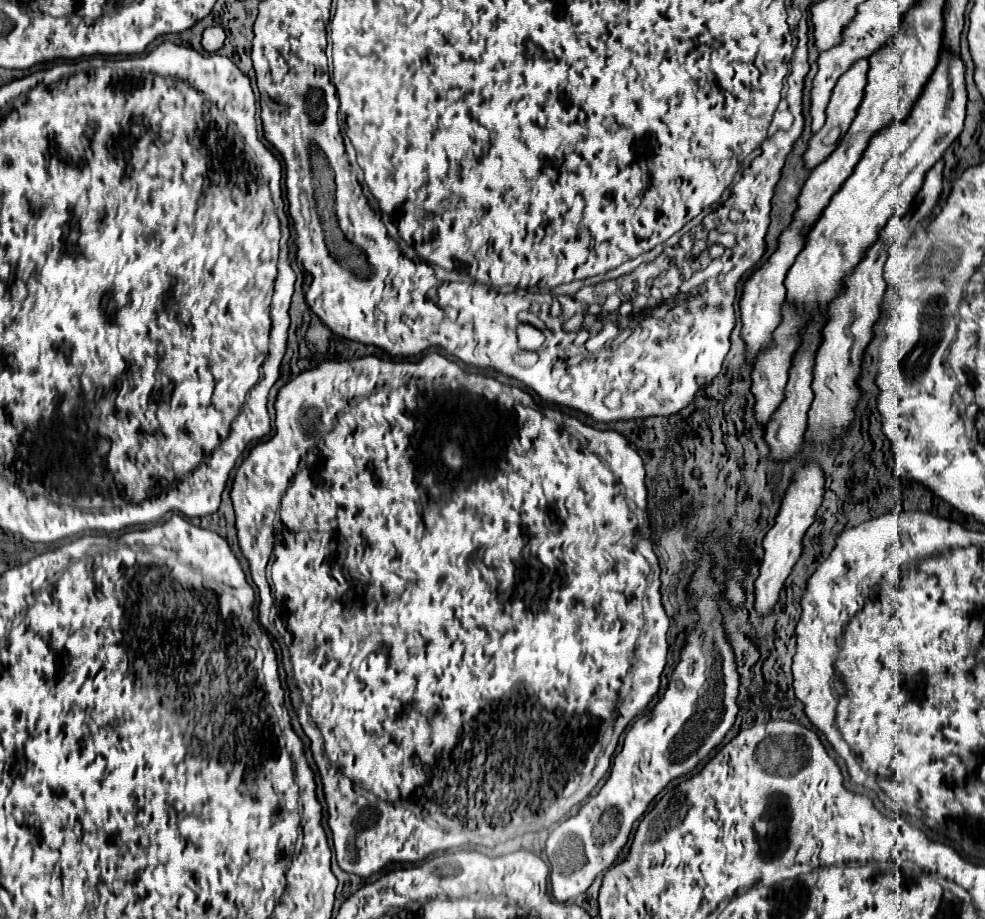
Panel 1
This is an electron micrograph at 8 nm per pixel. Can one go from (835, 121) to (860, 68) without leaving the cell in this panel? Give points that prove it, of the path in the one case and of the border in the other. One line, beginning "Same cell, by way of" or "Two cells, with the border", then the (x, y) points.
Same cell, by way of (847, 104)

